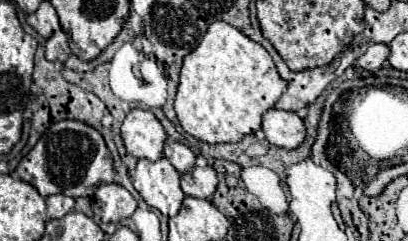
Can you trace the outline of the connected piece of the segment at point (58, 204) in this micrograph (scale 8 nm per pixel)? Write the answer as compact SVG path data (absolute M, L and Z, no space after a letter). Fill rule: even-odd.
M61 120L55 122L41 136L35 148L19 162L17 174L23 182L35 186L43 198L47 198L47 218L63 218L67 212L73 210L73 198L91 198L97 186L113 182L115 170L103 136L95 128L77 120Z

